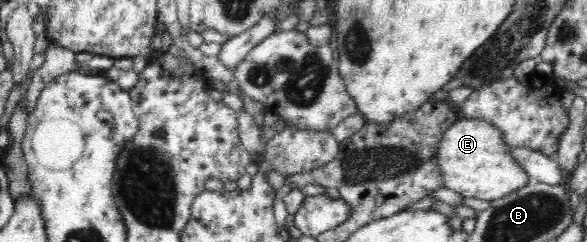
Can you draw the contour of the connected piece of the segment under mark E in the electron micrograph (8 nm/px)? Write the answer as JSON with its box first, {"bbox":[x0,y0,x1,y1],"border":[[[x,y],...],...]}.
{"bbox":[436,118,528,200],"border":[[[478,118],[458,119],[440,138],[436,161],[442,173],[442,187],[459,192],[461,196],[494,200],[502,198],[528,184],[528,173],[508,153],[502,131],[488,121]]]}

